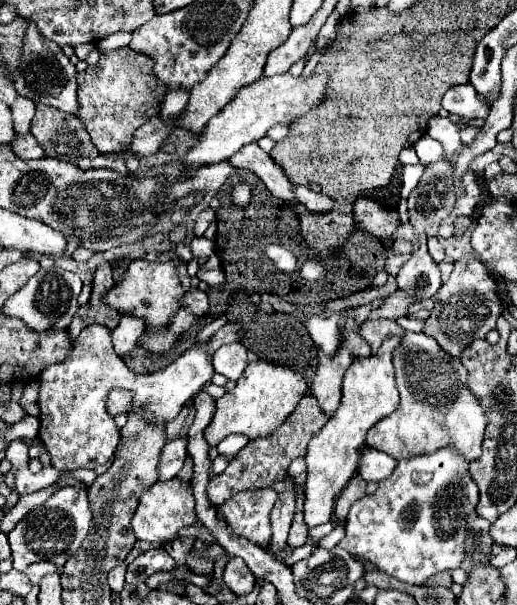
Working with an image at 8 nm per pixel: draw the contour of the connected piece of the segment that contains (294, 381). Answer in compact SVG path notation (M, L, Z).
M263 360L251 362L245 368L245 374L237 380L235 388L215 400L215 414L205 430L205 440L211 446L217 446L225 436L237 432L249 438L267 436L285 422L307 390L307 382L303 382L303 376L295 374L295 370L287 370L285 366L275 366L273 362Z

